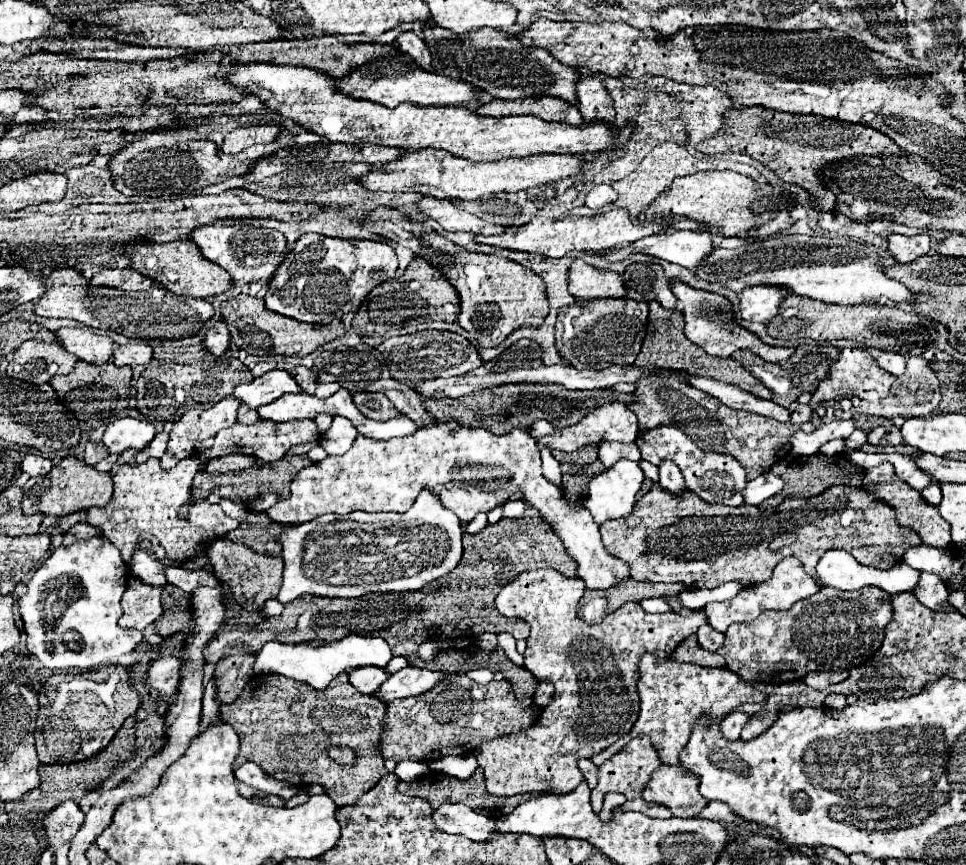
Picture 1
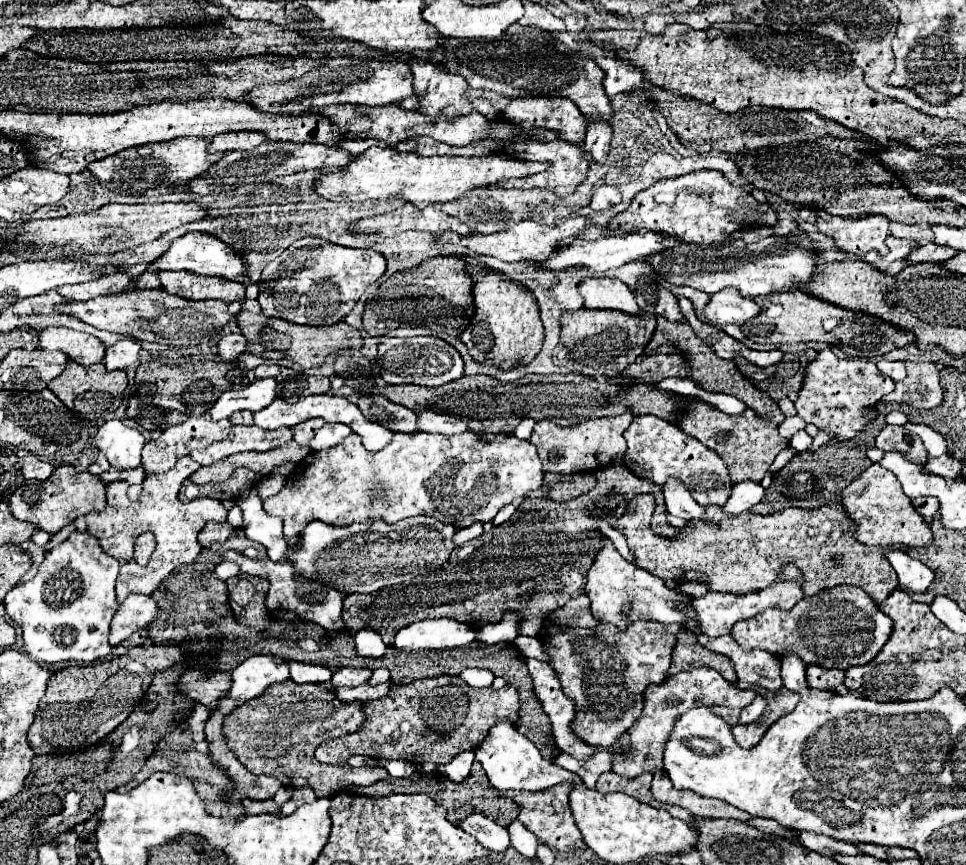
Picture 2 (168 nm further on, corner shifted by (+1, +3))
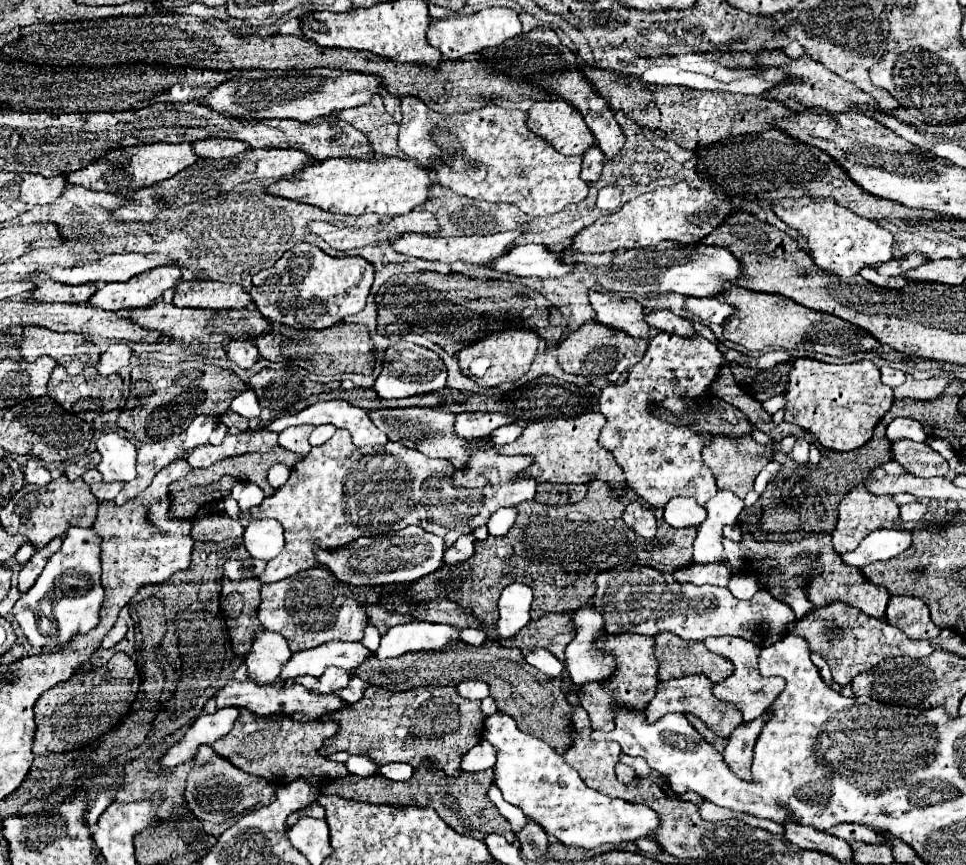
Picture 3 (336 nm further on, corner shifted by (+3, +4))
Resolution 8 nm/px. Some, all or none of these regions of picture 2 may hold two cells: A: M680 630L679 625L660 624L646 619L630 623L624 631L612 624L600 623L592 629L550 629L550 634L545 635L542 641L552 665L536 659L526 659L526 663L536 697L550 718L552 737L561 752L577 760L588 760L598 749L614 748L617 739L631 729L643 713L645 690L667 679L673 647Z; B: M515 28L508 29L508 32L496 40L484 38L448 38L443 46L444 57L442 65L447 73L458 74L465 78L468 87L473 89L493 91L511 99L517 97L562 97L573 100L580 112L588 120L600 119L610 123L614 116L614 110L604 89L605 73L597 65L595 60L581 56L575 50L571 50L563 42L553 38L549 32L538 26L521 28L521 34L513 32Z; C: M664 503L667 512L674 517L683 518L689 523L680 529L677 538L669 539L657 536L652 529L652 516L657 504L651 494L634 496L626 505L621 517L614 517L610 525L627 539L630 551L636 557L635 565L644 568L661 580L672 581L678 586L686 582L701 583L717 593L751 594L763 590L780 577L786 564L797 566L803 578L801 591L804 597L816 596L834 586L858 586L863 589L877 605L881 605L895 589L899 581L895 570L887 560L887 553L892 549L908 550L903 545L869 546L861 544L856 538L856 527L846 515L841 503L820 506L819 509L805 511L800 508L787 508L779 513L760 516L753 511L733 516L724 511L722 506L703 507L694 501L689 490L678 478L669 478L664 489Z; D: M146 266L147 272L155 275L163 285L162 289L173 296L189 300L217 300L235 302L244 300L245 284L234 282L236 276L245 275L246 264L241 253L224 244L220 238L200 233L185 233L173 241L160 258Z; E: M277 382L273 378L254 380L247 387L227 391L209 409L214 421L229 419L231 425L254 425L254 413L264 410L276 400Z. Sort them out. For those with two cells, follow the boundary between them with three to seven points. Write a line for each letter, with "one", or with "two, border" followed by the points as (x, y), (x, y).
A: two, border (552, 665), (562, 691), (575, 705), (572, 730), (598, 748)
B: one
C: two, border (706, 507), (704, 510), (706, 517), (703, 520), (691, 520), (689, 522)
D: two, border (155, 275), (163, 270), (186, 270), (199, 275), (219, 275), (232, 280)
E: two, border (253, 413), (248, 409), (241, 409), (235, 411), (227, 418)

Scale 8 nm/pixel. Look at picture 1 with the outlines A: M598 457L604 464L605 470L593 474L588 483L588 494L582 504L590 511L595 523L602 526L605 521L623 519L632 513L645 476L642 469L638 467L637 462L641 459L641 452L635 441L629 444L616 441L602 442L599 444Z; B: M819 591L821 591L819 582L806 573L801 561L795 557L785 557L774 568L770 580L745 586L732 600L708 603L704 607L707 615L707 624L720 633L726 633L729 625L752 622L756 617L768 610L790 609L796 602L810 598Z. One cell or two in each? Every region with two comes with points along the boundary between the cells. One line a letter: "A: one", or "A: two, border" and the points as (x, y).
A: two, border (636, 462), (629, 458), (619, 458), (609, 467), (605, 468)
B: one

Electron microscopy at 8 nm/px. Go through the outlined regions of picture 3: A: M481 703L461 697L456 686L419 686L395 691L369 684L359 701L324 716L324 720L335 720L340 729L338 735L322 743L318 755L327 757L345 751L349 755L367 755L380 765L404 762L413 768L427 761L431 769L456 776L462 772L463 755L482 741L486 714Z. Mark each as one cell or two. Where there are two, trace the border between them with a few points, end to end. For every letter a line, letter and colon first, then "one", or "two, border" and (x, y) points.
A: one

